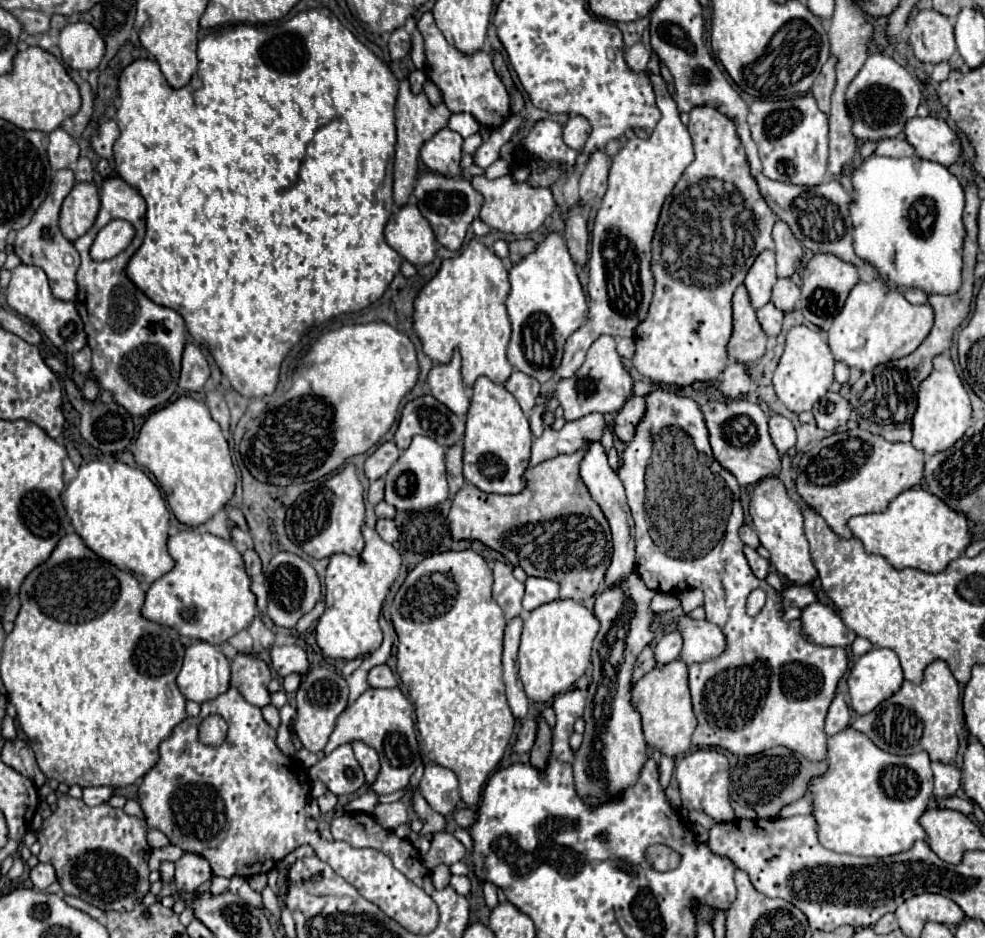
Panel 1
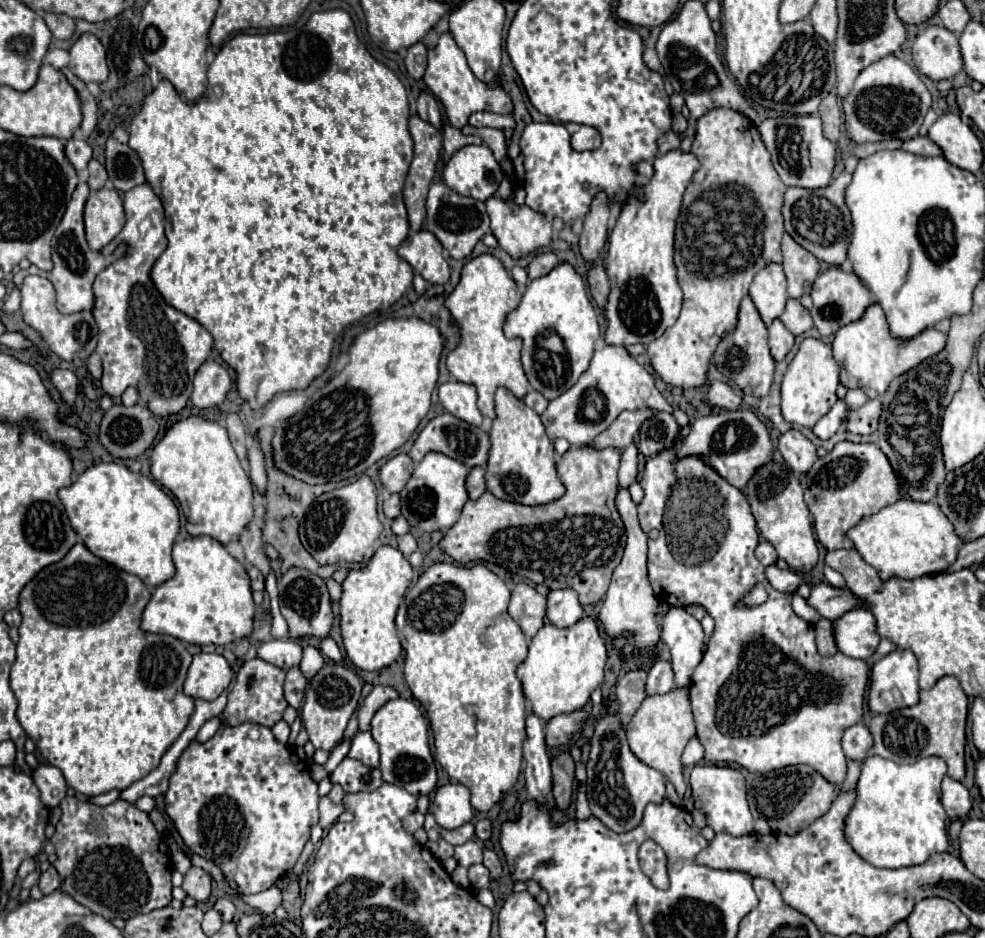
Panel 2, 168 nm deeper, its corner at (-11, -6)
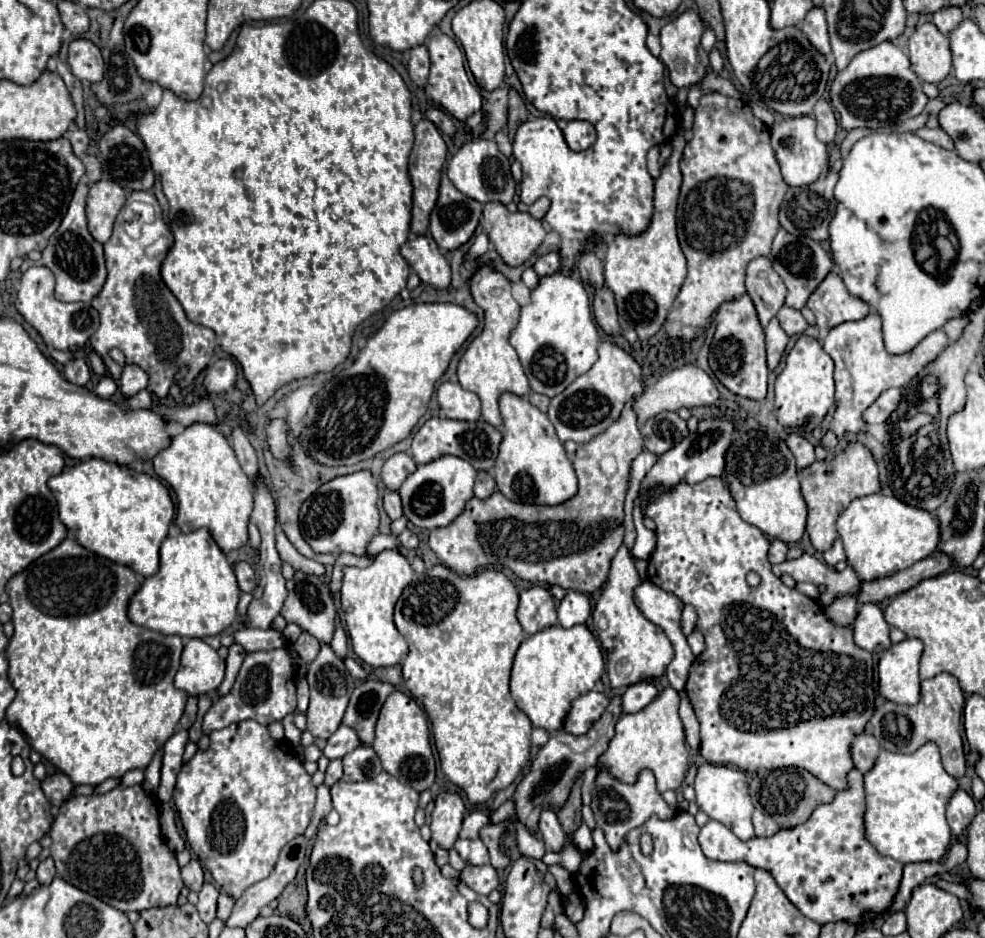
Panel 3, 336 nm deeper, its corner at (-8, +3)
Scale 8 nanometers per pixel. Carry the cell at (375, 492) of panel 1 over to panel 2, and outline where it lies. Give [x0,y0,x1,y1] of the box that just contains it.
[384,493,400,521]

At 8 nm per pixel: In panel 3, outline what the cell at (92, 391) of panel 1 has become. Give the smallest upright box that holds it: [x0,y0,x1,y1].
[95,376,117,398]

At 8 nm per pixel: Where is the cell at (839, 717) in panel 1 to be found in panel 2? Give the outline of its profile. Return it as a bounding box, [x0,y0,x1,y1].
[842,723,872,761]

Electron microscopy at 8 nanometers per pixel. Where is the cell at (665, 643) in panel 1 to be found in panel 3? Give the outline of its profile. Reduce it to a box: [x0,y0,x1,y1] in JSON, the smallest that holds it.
[623,682,657,712]

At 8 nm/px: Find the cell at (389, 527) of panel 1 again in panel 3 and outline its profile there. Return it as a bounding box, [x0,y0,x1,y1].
[397,528,419,550]

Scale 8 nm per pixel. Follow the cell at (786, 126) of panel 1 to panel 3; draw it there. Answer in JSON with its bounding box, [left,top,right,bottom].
[771,116,827,186]

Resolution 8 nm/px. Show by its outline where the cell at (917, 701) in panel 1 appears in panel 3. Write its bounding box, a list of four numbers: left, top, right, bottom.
[871,672,965,778]

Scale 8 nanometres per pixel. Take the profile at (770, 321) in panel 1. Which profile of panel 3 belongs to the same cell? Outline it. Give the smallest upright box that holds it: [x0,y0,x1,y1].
[765,318,789,370]

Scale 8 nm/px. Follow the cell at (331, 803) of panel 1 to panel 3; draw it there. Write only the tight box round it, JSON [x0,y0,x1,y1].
[325,760,343,788]

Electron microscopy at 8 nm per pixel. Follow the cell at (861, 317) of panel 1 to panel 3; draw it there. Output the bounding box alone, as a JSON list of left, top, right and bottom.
[823,312,949,438]

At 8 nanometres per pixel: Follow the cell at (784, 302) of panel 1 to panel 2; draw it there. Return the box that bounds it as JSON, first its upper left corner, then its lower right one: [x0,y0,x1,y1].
[780,299,814,335]

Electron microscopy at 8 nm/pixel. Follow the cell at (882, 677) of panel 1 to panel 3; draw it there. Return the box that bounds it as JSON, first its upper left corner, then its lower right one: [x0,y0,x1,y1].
[879,638,923,704]

